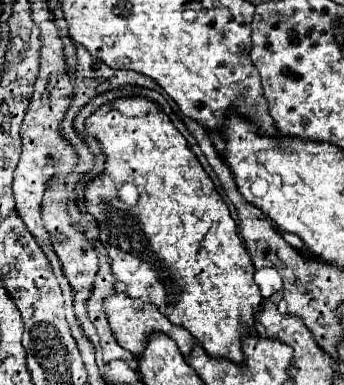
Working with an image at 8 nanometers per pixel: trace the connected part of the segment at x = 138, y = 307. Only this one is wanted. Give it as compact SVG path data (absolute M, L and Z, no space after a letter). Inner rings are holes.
M119 290L111 292L111 294L103 300L103 310L105 310L105 314L107 314L107 320L109 320L109 326L111 326L111 330L113 330L113 336L115 336L117 342L119 342L125 350L129 350L131 354L141 354L141 348L145 346L147 334L151 334L151 332L155 332L155 330L169 334L169 336L177 342L177 346L179 346L179 350L183 352L183 356L187 356L187 354L191 352L193 344L195 344L193 336L191 336L185 328L179 328L177 324L169 322L169 318L167 318L155 304L151 304L151 302L141 302L141 300L133 300L133 298L129 298L127 294L123 294L123 292L119 292Z

